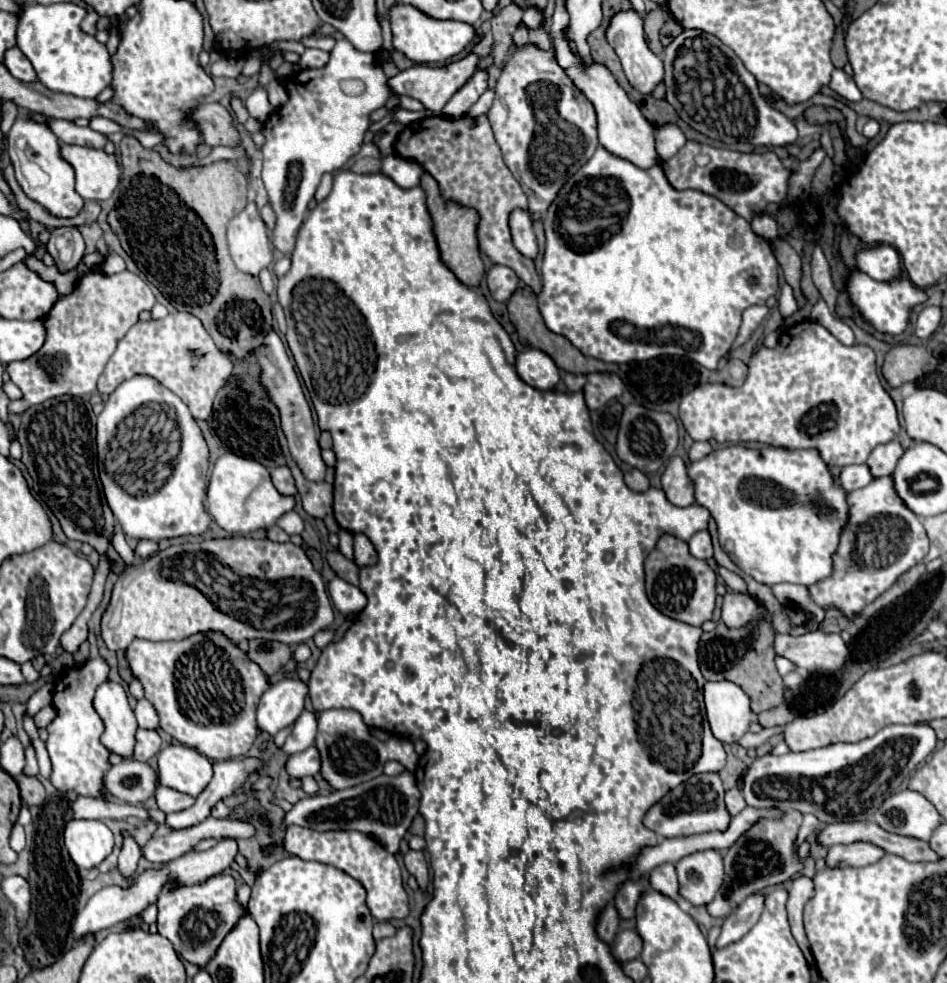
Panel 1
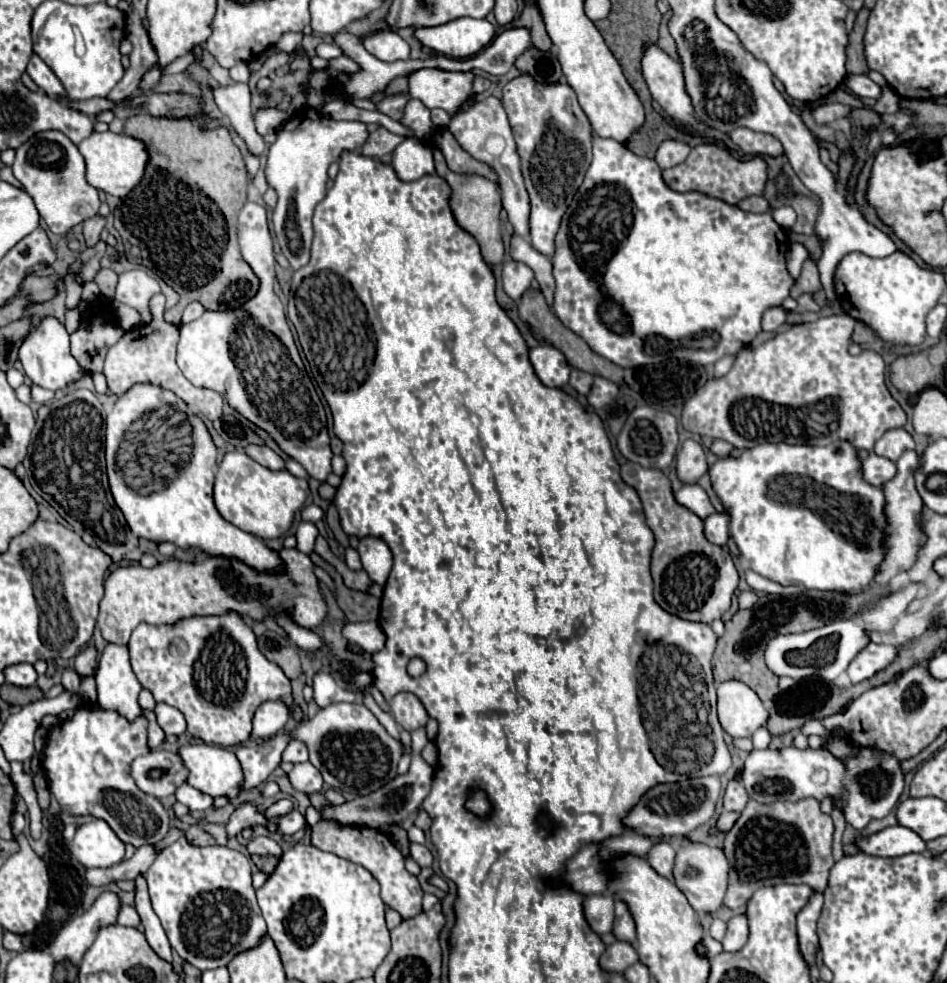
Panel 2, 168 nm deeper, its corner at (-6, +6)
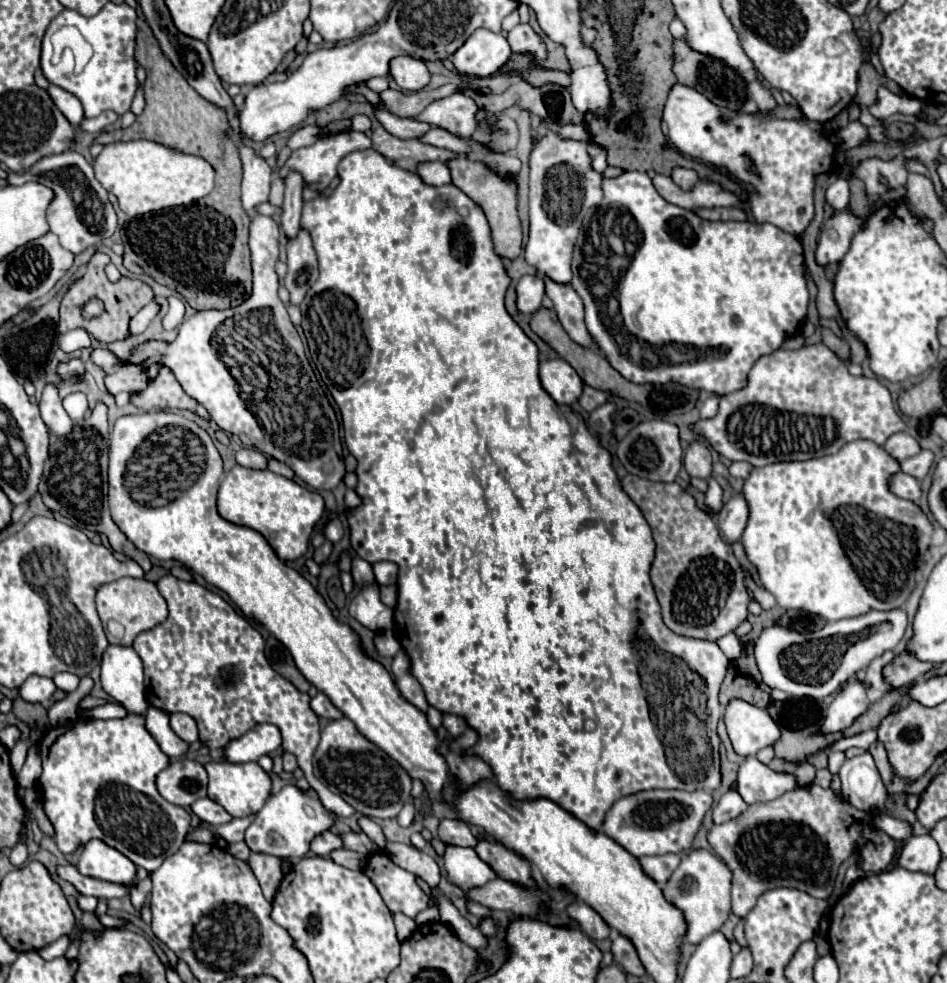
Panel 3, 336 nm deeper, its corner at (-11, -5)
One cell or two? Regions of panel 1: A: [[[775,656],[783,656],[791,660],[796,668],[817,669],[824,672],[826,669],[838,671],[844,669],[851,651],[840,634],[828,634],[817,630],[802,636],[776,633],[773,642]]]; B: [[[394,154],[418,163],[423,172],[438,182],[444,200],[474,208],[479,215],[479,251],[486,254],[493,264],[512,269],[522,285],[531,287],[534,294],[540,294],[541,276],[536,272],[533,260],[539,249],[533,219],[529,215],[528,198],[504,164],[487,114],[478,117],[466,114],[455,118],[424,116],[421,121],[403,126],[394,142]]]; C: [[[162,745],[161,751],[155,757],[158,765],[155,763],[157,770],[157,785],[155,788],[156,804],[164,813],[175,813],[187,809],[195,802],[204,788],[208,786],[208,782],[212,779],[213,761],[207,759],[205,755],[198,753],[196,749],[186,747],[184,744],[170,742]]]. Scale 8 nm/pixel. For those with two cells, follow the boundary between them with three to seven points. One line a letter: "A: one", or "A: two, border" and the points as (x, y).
A: one
B: two, border (528, 213), (517, 207), (508, 217), (508, 226), (513, 246), (532, 260)
C: two, border (157, 785), (161, 784), (175, 788), (190, 794), (194, 798)

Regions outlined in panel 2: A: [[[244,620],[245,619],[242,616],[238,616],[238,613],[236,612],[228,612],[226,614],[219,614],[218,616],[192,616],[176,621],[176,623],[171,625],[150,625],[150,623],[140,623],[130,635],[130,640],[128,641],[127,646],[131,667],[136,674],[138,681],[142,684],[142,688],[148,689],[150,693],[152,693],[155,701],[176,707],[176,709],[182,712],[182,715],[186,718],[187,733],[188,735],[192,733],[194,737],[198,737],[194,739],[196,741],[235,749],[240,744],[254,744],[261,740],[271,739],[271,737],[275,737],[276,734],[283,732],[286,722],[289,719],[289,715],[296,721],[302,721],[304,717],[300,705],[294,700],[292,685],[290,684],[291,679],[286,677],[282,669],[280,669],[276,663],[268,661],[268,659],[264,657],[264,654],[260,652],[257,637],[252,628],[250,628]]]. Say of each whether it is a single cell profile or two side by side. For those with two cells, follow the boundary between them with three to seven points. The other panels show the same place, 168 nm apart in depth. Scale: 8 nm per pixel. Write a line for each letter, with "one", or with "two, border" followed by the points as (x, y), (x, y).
A: two, border (289, 714), (288, 708), (280, 700), (262, 702), (251, 719), (249, 742)

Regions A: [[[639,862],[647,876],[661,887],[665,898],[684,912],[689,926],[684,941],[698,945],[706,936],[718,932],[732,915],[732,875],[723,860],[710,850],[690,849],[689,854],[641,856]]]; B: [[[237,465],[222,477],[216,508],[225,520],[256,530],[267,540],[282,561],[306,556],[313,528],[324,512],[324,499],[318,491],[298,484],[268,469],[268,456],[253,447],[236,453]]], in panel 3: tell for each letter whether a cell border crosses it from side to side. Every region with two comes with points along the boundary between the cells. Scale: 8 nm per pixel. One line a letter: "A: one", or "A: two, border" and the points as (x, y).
A: two, border (682, 855), (672, 872), (662, 889)
B: two, border (237, 465), (240, 464), (253, 469), (267, 469)

